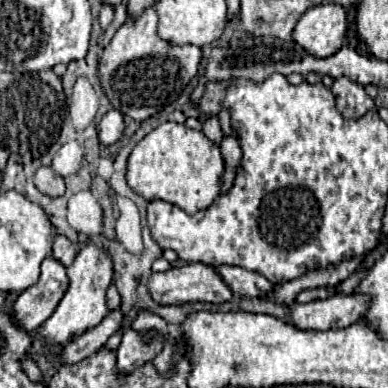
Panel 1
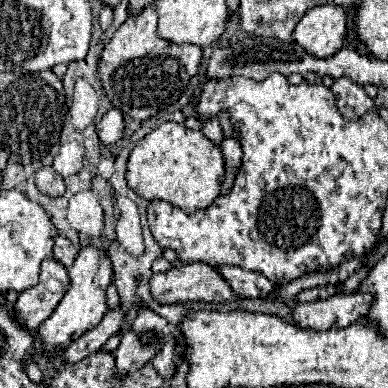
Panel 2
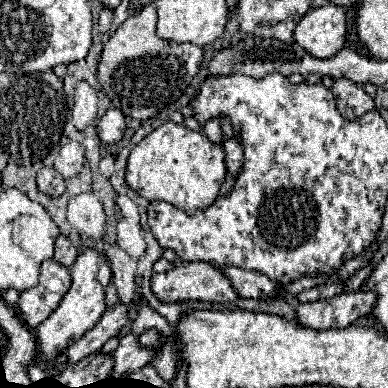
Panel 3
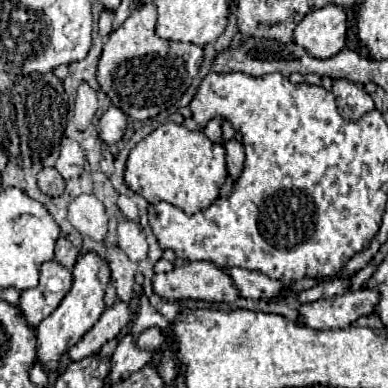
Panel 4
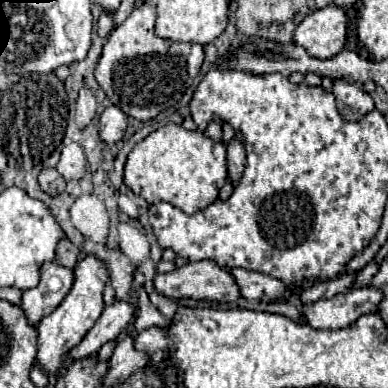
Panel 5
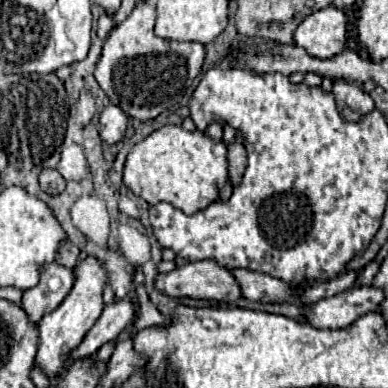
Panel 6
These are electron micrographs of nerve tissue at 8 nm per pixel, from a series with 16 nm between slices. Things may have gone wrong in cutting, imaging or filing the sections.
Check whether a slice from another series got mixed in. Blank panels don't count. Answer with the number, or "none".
none

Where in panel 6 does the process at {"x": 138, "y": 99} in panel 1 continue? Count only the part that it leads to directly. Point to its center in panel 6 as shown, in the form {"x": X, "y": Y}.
{"x": 145, "y": 76}

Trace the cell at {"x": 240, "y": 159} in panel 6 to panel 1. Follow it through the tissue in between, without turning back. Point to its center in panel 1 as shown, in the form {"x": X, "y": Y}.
{"x": 231, "y": 151}

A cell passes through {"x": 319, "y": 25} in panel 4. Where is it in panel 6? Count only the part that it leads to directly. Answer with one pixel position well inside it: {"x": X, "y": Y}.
{"x": 323, "y": 35}

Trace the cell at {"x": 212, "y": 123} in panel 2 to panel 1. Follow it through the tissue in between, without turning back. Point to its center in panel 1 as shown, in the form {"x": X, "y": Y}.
{"x": 212, "y": 127}

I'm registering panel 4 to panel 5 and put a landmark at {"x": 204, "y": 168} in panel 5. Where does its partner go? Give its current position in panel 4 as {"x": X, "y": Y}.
{"x": 204, "y": 168}

